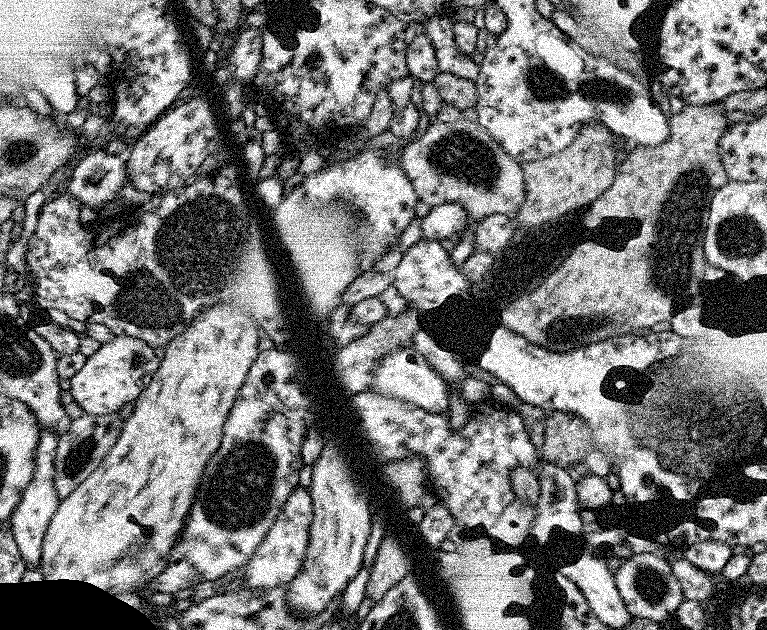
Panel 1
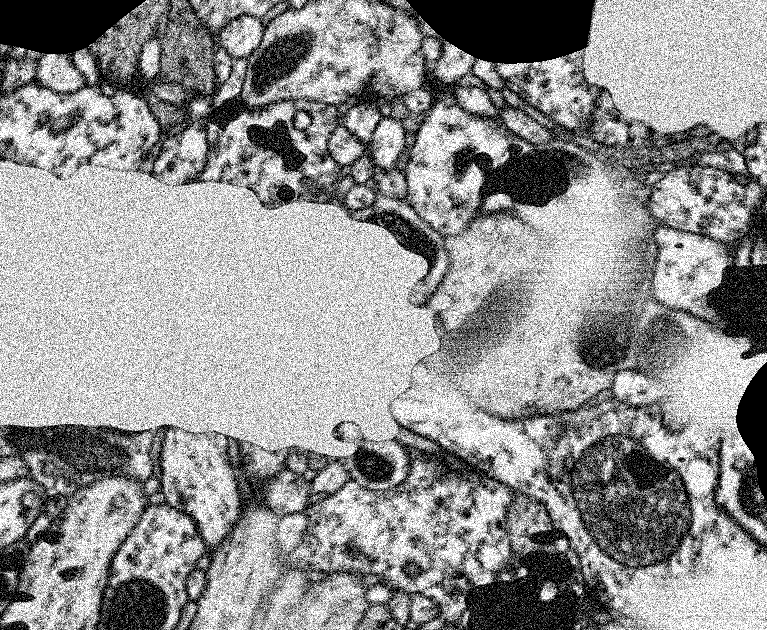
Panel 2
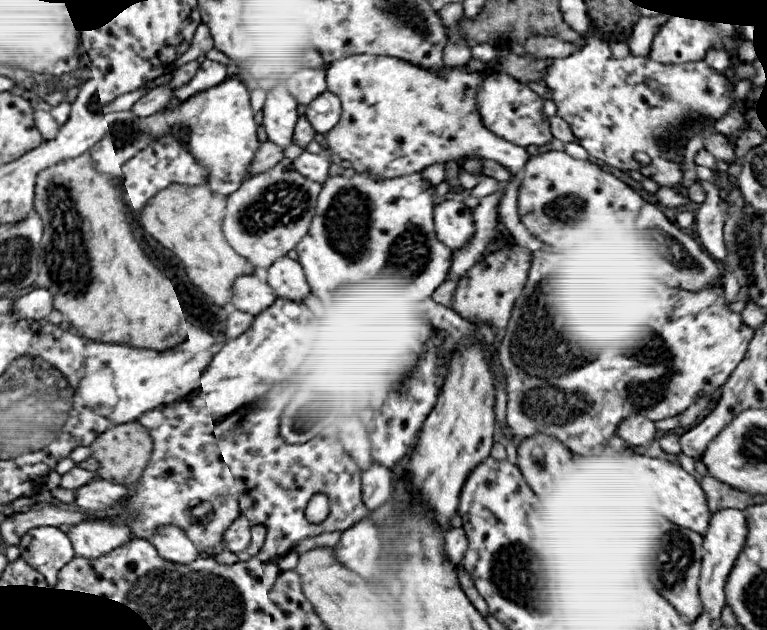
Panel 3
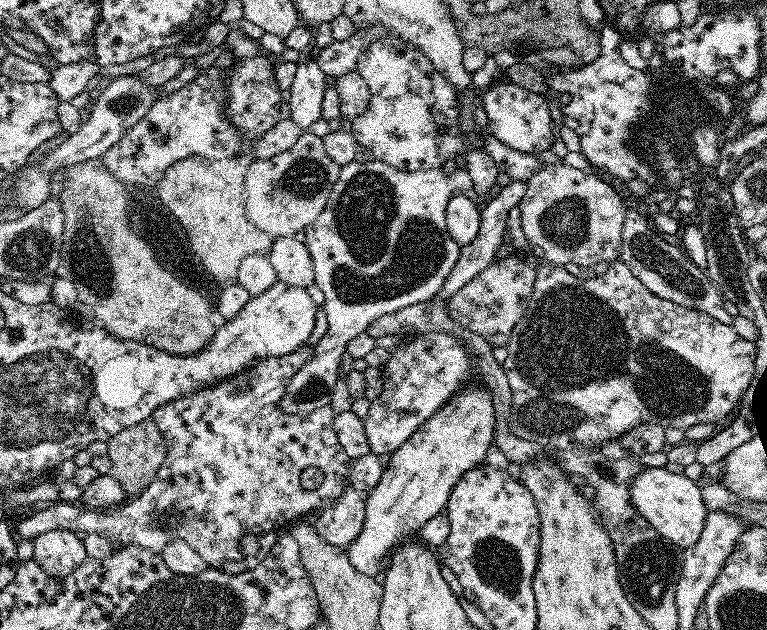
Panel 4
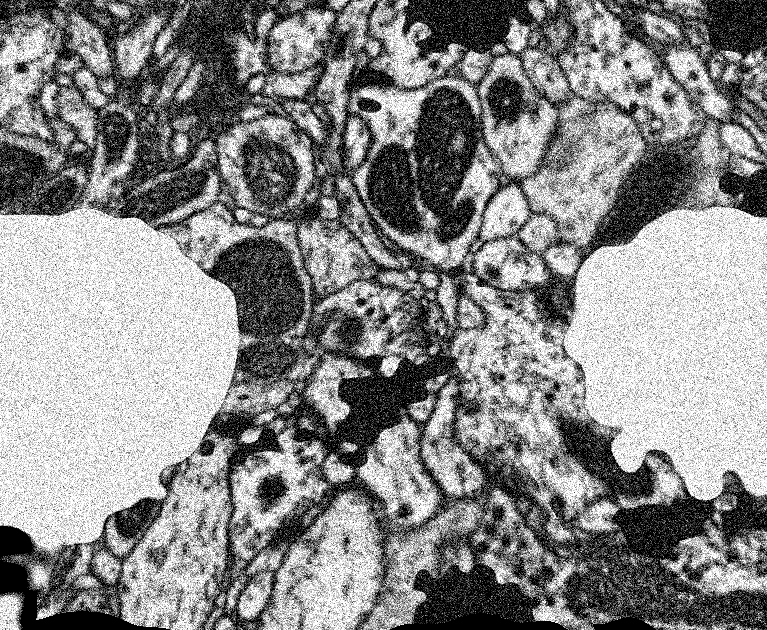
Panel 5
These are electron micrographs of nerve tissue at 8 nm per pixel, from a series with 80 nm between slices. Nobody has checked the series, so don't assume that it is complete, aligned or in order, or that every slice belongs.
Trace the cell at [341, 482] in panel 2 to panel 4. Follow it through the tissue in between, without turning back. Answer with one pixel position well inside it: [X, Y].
[348, 429]

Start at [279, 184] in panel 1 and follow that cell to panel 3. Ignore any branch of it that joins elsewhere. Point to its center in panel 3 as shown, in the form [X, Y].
[452, 223]

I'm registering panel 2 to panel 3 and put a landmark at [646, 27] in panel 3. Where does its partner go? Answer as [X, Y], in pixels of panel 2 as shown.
[90, 58]

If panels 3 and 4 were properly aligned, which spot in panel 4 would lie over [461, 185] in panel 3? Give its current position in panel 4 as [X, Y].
[472, 191]

